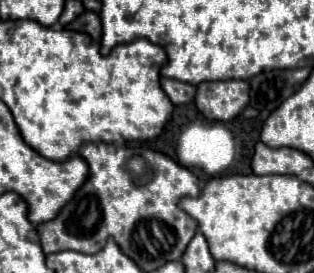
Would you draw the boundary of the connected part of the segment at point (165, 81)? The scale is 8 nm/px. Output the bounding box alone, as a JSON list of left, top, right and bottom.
[162,78,196,106]

